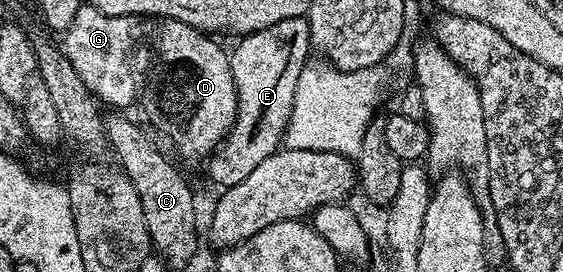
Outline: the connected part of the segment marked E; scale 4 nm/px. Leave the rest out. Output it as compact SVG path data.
M309 19L279 20L279 24L246 34L238 42L241 43L229 54L231 76L237 89L237 115L225 141L207 159L209 178L220 188L247 180L252 170L263 164L267 156L276 154L282 145L297 81L305 71L305 57L311 54Z

